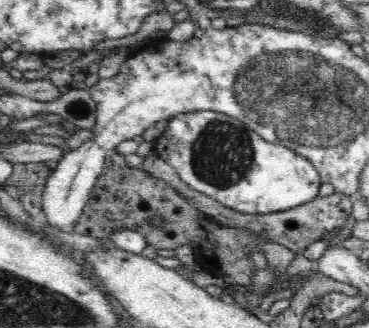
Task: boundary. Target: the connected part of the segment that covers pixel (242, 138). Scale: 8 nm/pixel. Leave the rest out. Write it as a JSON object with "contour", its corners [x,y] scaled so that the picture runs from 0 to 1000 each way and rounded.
{"contour":[[[545,335],[493,345],[458,360],[455,384],[415,433],[415,457],[439,488],[469,506],[482,537],[515,573],[585,607],[602,628],[667,652],[764,646],[864,601],[873,561],[856,509],[835,482],[791,454],[721,433],[653,366],[599,341]]]}

